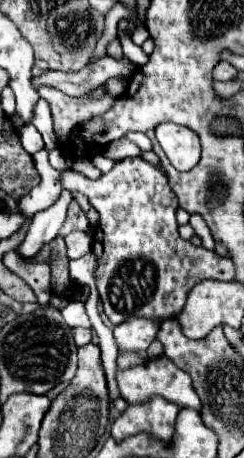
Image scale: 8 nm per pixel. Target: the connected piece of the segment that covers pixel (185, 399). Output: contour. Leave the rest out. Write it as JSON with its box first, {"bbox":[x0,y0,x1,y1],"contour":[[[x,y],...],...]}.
{"bbox":[117,355,201,411],"contour":[[[165,355],[149,359],[143,365],[133,365],[127,369],[117,369],[117,383],[119,383],[119,391],[121,397],[135,405],[135,403],[145,403],[145,399],[153,397],[153,395],[161,395],[171,403],[177,403],[179,407],[191,407],[195,411],[201,411],[201,401],[191,385],[191,377],[185,371],[179,371]]]}

